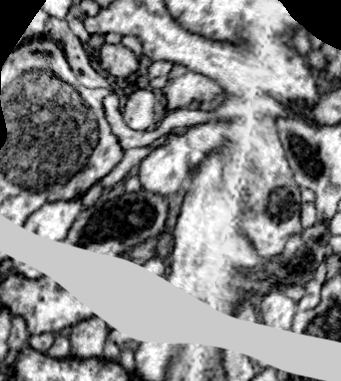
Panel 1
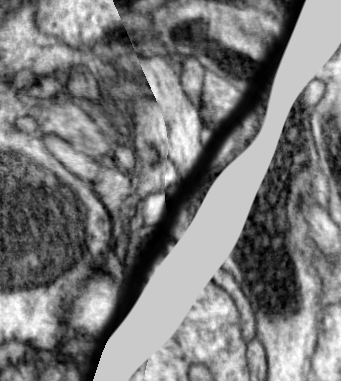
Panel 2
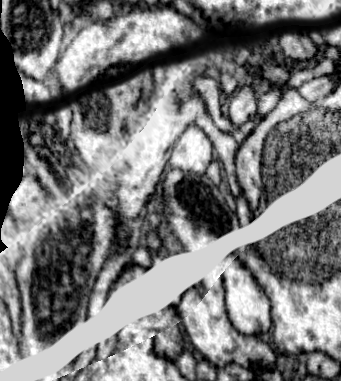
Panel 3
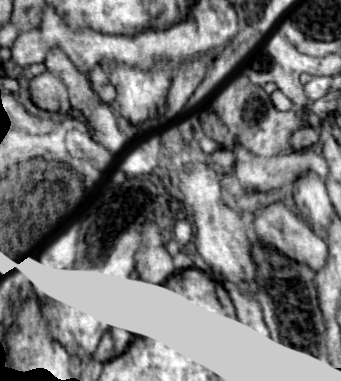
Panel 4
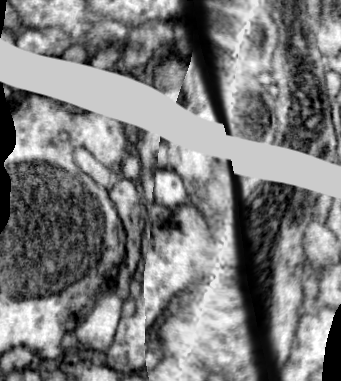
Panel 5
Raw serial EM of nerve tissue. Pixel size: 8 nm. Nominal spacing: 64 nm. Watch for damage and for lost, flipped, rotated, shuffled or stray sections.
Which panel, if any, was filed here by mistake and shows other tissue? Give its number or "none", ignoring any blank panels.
none

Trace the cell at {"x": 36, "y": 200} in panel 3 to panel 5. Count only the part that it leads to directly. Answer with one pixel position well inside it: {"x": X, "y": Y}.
{"x": 323, "y": 249}

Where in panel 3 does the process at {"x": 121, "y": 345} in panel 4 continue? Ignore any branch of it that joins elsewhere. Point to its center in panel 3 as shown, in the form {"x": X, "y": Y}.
{"x": 184, "y": 364}

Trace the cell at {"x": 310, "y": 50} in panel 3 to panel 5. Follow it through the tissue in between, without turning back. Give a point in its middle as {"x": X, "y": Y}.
{"x": 105, "y": 58}

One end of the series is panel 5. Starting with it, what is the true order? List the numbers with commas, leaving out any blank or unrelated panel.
5, 2, 3, 1, 4

